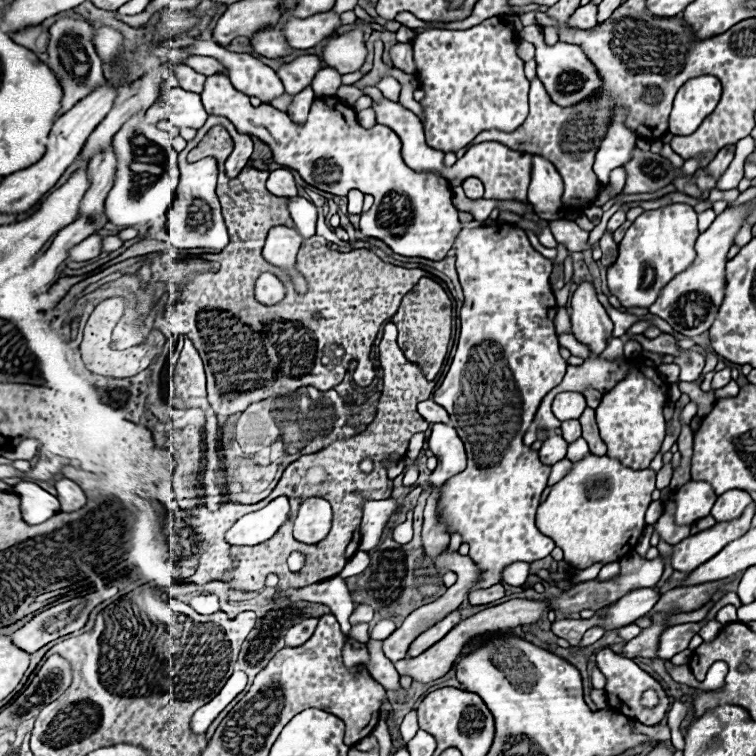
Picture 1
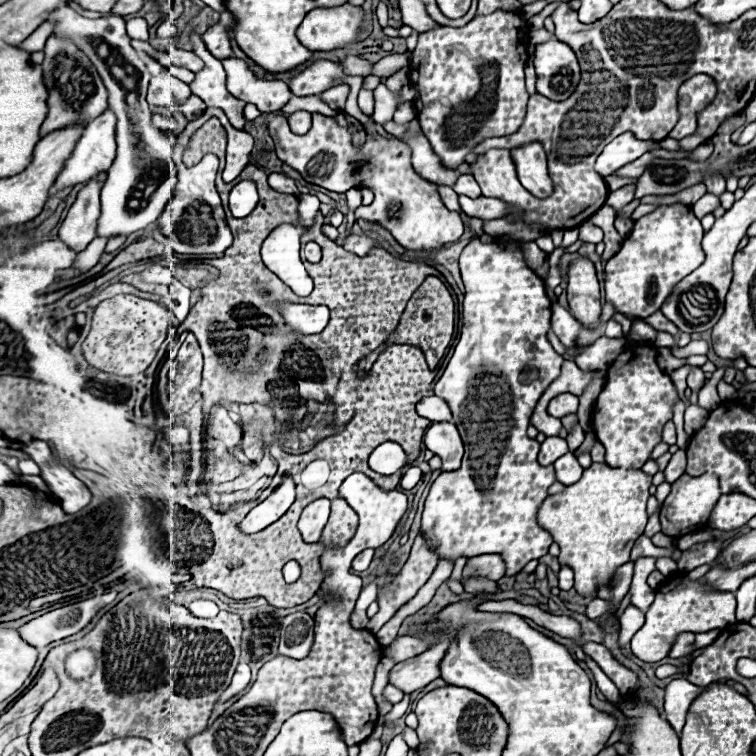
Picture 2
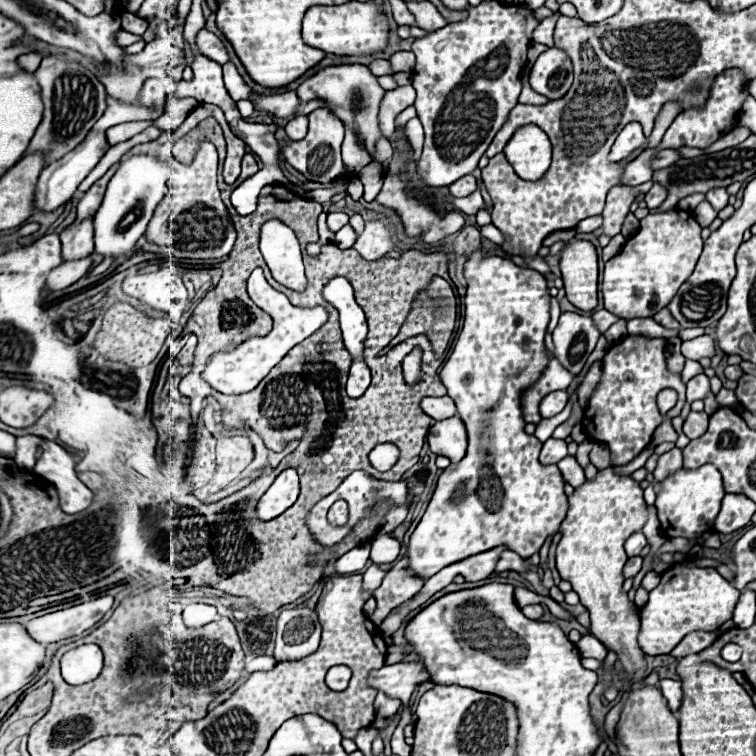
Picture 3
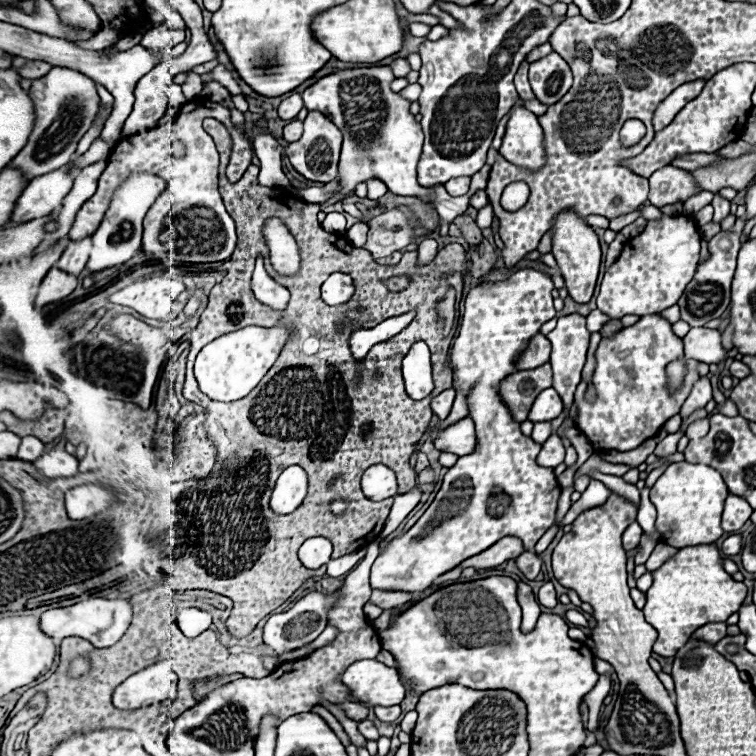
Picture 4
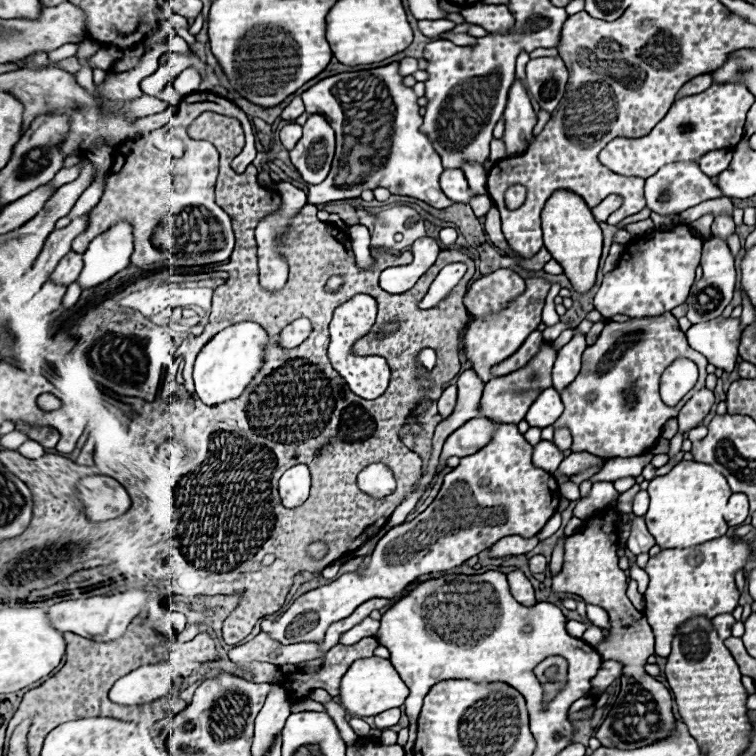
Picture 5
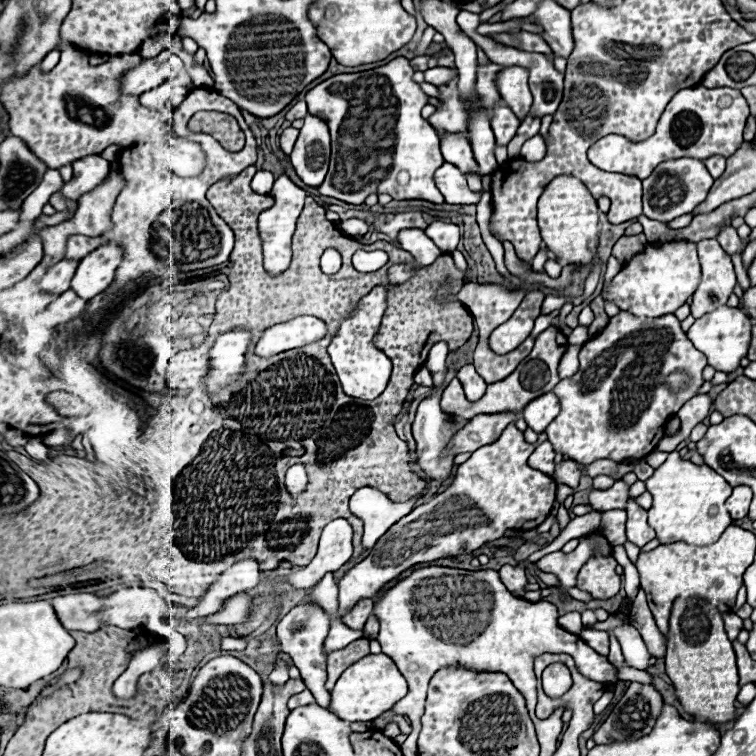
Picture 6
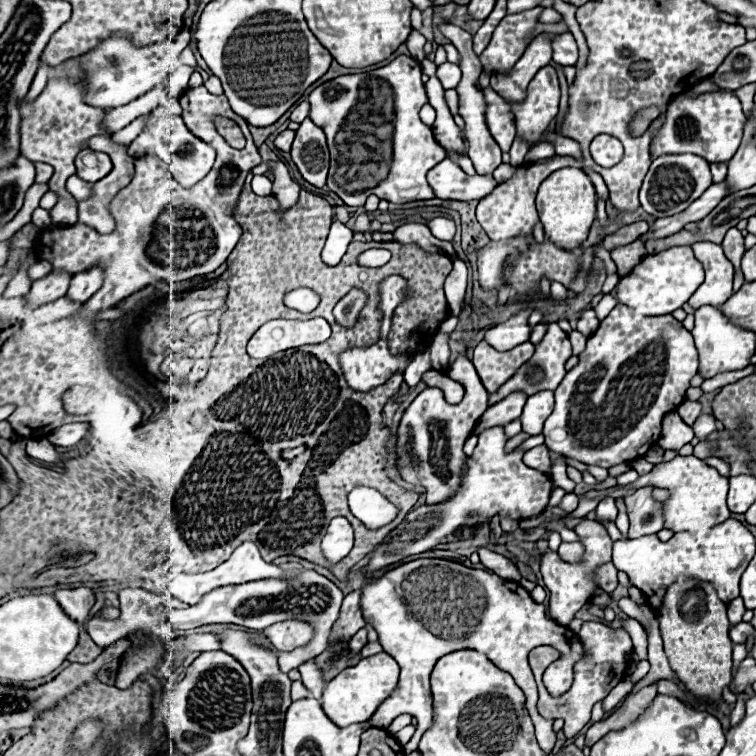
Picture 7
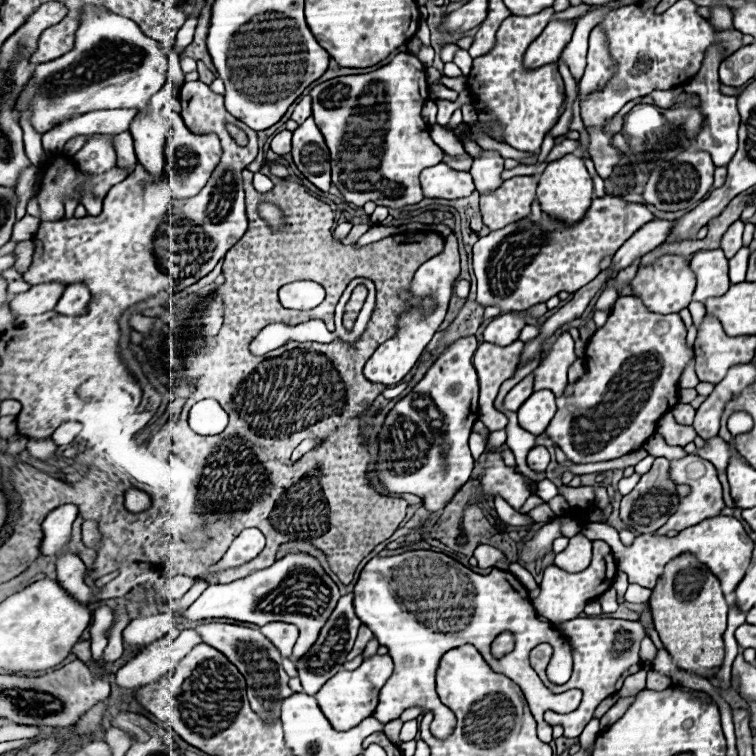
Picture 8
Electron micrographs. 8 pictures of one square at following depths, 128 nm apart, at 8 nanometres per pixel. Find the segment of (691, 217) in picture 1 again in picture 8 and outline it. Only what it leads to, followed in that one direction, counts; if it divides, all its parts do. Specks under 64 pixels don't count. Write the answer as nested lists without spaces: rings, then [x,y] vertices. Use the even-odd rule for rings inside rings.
[[[664,254],[652,264],[642,266],[634,276],[634,280],[630,282],[632,296],[640,298],[648,306],[648,310],[656,314],[672,314],[686,308],[692,302],[694,286],[696,286],[696,276],[694,272],[690,272],[690,258],[686,256],[682,258],[674,254]]]

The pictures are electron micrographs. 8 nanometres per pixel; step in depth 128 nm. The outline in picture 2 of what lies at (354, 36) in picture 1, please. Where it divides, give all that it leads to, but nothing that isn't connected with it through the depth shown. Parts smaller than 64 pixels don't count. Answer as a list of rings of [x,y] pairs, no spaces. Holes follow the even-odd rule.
[[[354,54],[346,56],[340,64],[342,64],[344,72],[350,74],[350,76],[370,76],[370,70],[372,70],[372,64],[368,60],[354,56]]]

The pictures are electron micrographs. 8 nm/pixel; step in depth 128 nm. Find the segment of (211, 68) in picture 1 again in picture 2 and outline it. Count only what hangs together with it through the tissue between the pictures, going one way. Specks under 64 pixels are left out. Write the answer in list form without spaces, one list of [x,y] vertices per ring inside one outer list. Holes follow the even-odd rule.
[[[173,43],[163,49],[163,52],[170,55],[169,61],[176,66],[184,66],[192,72],[200,72],[202,60],[192,51],[177,48]]]

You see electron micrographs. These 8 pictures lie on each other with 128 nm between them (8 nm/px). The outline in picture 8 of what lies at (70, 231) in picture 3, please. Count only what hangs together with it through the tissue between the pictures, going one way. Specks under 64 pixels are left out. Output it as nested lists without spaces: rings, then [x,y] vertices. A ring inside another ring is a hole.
[[[58,282],[32,286],[28,292],[16,294],[10,302],[10,308],[18,316],[44,314],[48,310],[54,310],[54,306],[58,304],[64,288],[66,288],[66,284],[58,284]]]

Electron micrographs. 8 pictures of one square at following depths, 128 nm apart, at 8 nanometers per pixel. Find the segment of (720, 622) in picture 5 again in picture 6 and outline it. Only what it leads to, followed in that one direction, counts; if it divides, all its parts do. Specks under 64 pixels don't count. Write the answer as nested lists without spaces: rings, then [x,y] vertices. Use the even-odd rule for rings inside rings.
[[[726,612],[722,614],[722,620],[724,620],[724,628],[726,628],[726,634],[730,640],[736,640],[738,632],[742,630],[742,618],[738,618],[736,614],[732,612]]]

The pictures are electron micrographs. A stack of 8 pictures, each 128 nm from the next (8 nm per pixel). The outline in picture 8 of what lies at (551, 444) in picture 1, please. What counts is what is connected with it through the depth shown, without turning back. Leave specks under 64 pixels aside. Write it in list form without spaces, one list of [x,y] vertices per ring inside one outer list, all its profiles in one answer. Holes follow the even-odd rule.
[[[534,446],[530,452],[528,452],[528,466],[534,470],[534,472],[544,472],[548,462],[550,462],[550,454],[544,446]]]

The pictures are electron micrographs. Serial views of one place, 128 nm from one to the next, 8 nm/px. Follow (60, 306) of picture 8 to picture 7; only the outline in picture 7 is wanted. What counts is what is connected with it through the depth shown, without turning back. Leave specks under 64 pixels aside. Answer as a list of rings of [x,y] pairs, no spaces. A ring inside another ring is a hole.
[[[102,266],[90,268],[86,272],[78,272],[72,276],[72,282],[70,282],[66,296],[76,300],[76,302],[86,302],[102,286],[102,280],[104,280],[104,268]]]

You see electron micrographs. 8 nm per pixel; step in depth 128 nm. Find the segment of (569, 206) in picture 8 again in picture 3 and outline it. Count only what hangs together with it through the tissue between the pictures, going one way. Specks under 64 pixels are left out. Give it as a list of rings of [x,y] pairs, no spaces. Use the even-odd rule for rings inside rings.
[[[572,240],[560,258],[566,298],[580,310],[592,312],[598,306],[598,256],[586,240]]]

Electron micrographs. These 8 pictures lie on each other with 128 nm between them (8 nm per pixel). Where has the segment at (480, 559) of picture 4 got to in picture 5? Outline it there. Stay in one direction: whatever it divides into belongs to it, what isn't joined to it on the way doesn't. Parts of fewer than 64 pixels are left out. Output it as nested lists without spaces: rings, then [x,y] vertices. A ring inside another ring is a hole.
[[[506,536],[502,540],[498,540],[492,548],[490,548],[490,558],[504,558],[504,556],[520,556],[530,552],[534,546],[538,544],[538,538],[520,538],[520,536]]]

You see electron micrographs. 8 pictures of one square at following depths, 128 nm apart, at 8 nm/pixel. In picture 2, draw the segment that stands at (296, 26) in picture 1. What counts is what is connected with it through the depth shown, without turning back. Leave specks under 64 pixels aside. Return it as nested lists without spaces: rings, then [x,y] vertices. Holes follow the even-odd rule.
[[[344,4],[336,8],[316,8],[296,30],[296,38],[308,50],[334,50],[356,42],[362,32],[362,8]]]

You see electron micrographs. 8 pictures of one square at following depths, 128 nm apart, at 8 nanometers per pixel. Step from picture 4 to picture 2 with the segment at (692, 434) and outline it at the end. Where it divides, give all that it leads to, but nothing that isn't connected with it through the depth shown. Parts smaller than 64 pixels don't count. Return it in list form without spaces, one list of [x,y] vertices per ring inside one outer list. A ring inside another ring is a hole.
[[[690,404],[684,412],[684,430],[686,430],[686,434],[694,434],[698,428],[702,428],[702,424],[706,422],[706,416],[708,416],[708,410]]]

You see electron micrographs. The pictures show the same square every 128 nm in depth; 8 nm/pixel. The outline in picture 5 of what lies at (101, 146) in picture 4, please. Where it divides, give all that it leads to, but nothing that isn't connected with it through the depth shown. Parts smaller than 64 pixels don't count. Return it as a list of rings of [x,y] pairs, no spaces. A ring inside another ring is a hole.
[[[78,162],[76,166],[70,166],[70,168],[62,168],[62,170],[54,176],[52,184],[56,184],[56,188],[60,188],[60,186],[64,186],[64,184],[68,184],[68,182],[74,182],[74,180],[78,178],[78,174],[80,174],[80,168],[82,168],[82,162]]]

